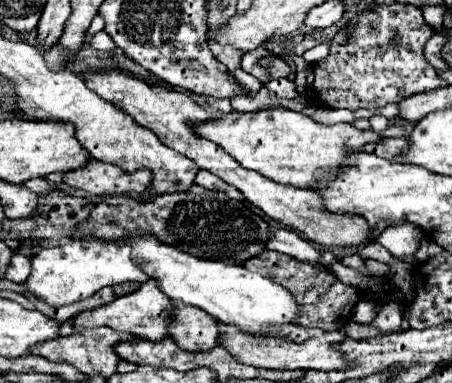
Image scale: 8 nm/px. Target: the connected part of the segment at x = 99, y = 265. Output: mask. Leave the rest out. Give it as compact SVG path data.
M71 241L61 247L43 249L31 259L31 273L23 287L37 295L37 299L49 303L51 307L69 305L89 295L97 293L107 285L139 281L145 283L149 277L131 261L131 245L117 245L117 241L99 243L99 241Z

